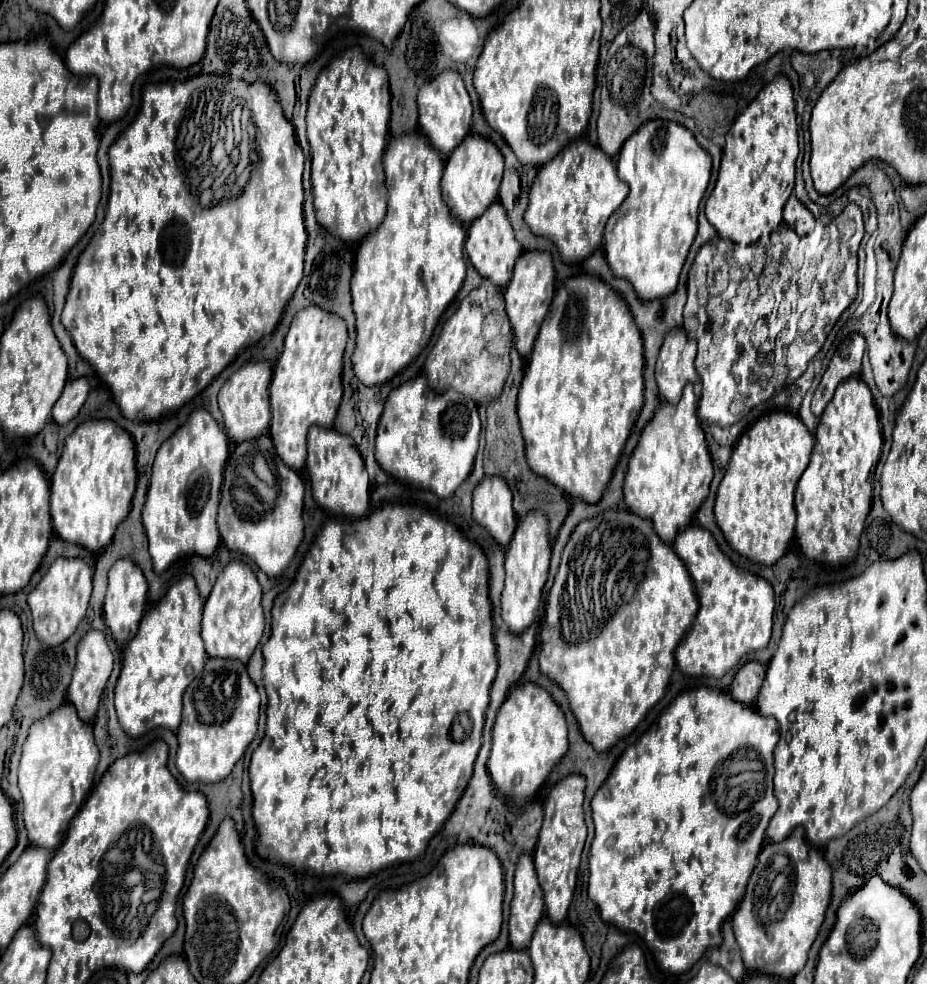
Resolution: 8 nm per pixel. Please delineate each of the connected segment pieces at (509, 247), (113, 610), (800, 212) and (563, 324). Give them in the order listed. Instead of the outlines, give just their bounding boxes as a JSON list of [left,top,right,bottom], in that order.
[[465,201,523,287],[103,559,147,645],[783,195,815,235],[517,275,643,501]]

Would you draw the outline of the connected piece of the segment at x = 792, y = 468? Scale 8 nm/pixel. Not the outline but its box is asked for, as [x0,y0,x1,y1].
[715,413,813,565]

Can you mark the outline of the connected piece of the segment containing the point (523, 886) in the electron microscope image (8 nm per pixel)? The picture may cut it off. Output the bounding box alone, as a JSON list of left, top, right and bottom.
[509,855,545,949]

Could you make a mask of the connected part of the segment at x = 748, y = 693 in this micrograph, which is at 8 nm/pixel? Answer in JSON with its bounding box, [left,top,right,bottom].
[729,661,767,705]

